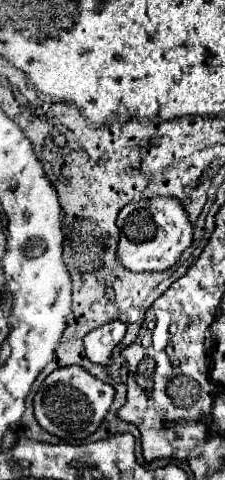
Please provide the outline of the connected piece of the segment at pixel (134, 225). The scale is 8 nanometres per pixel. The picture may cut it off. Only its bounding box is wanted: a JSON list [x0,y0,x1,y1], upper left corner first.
[116,196,192,272]

